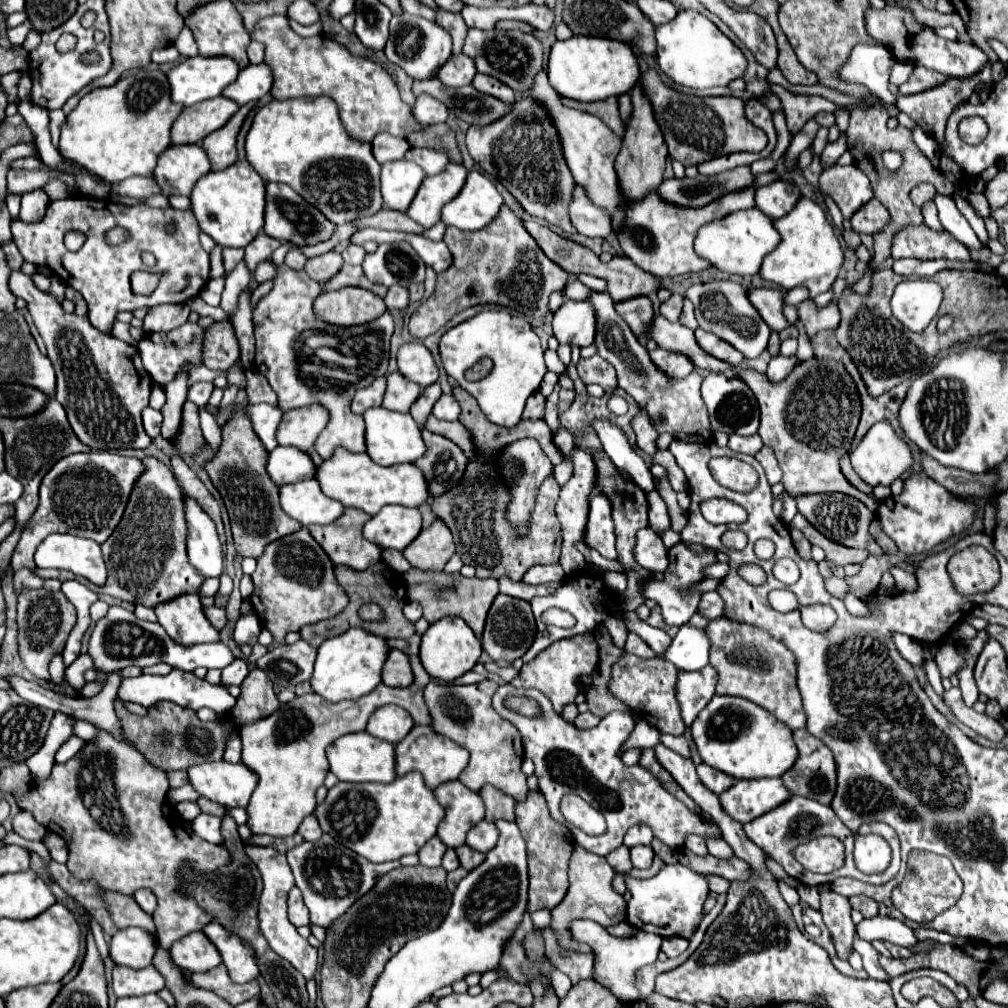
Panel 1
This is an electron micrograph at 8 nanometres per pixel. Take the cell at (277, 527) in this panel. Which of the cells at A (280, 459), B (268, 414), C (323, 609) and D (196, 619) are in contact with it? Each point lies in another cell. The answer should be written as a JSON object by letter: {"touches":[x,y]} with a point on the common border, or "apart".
{"A":{"touches":[267,471]},"B":{"touches":[254,432]},"C":{"touches":[276,540]},"D":"apart"}

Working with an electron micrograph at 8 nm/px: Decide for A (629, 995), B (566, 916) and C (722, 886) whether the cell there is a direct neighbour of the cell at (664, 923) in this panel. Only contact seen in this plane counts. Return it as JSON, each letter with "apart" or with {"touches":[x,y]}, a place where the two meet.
{"A":{"touches":[650,932]},"B":{"touches":[626,911]},"C":{"touches":[708,882]}}

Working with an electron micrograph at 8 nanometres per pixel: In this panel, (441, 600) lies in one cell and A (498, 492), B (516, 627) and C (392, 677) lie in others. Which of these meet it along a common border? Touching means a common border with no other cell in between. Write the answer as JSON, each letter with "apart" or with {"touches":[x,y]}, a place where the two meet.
{"A":{"touches":[486,577]},"B":{"touches":[486,615]},"C":"apart"}

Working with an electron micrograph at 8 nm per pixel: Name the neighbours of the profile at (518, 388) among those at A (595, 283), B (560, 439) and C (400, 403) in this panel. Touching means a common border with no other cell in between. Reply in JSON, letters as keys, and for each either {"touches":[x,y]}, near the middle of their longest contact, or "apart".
{"A":"apart","B":"apart","C":"apart"}

